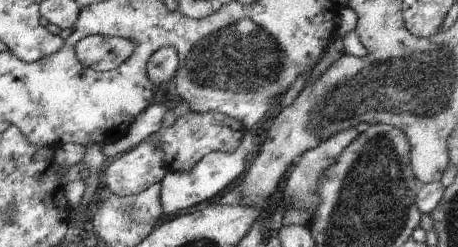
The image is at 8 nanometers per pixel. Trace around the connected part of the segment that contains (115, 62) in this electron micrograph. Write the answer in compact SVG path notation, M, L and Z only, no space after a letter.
M89 35L75 45L77 60L97 72L118 69L133 54L133 43L119 37Z

